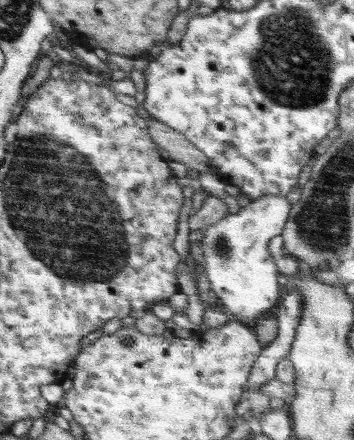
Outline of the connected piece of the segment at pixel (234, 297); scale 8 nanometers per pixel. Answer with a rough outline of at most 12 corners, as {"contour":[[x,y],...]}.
{"contour":[[286,195],[252,200],[200,229],[207,279],[232,320],[279,304],[268,244]]}

